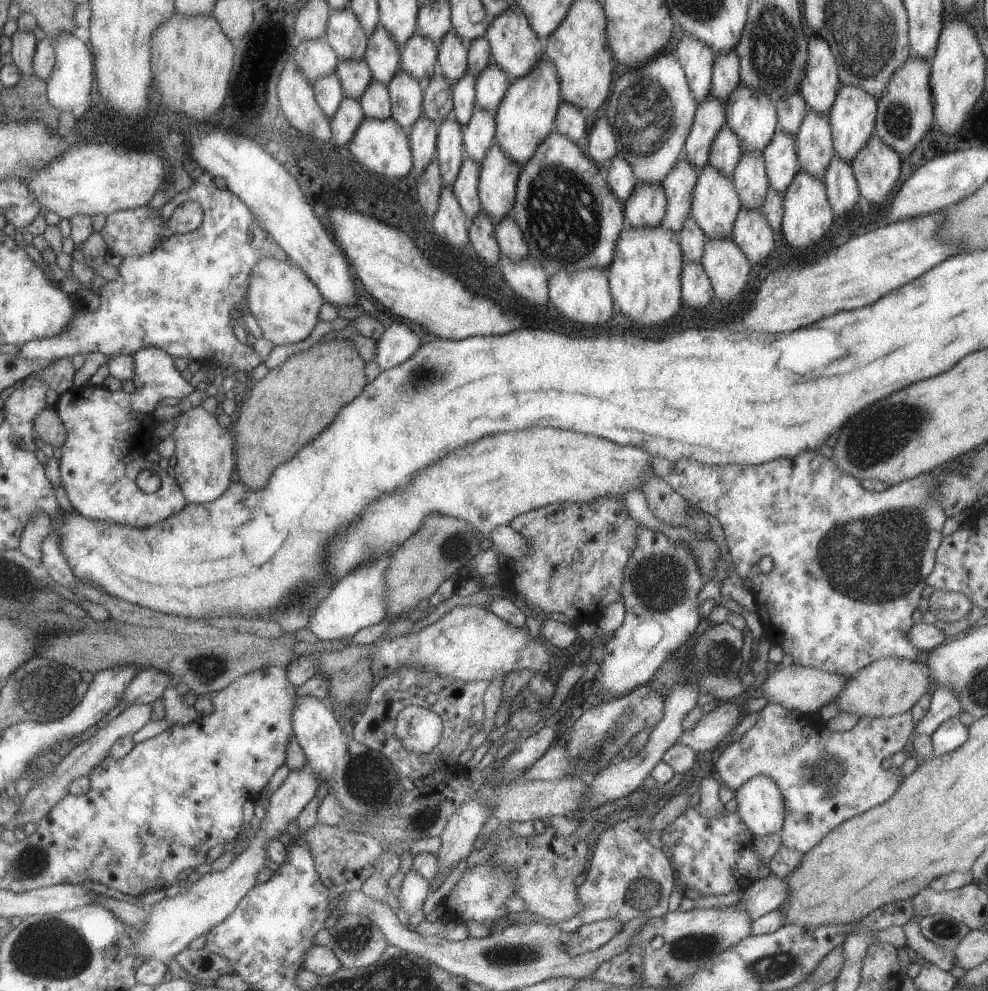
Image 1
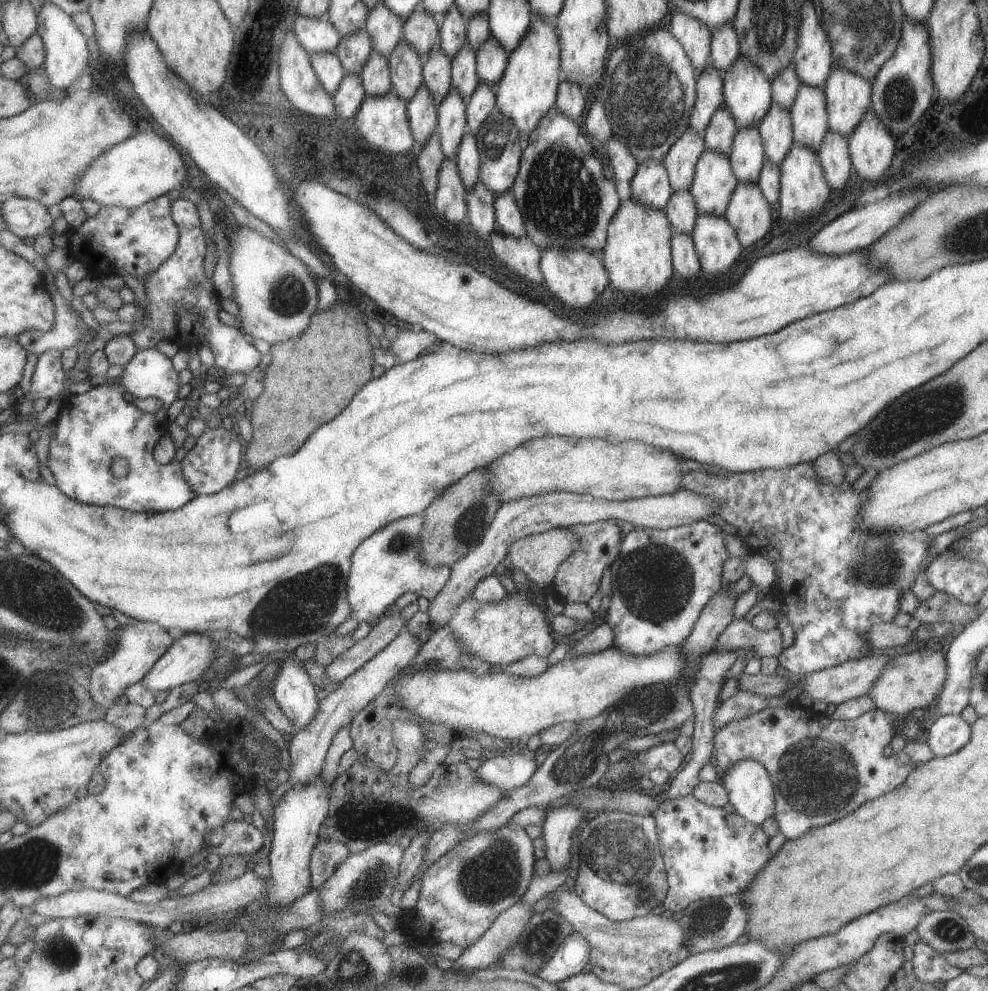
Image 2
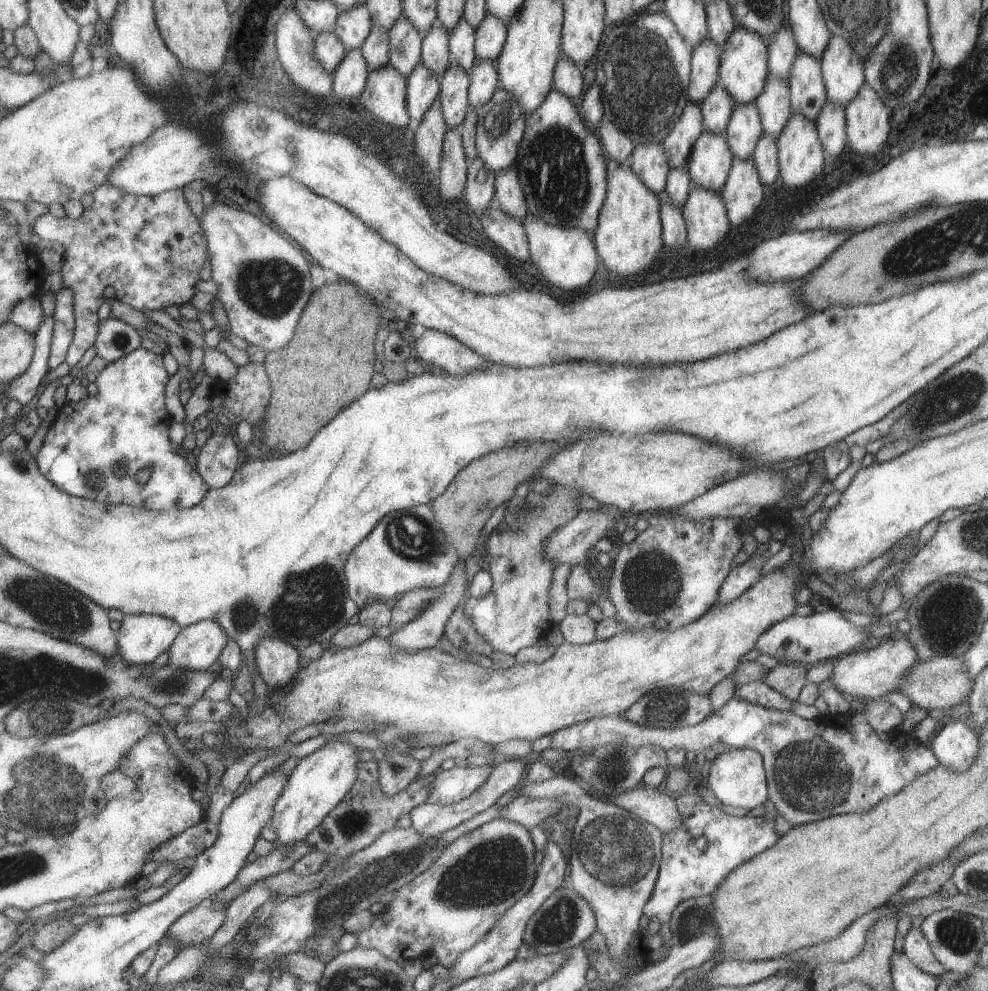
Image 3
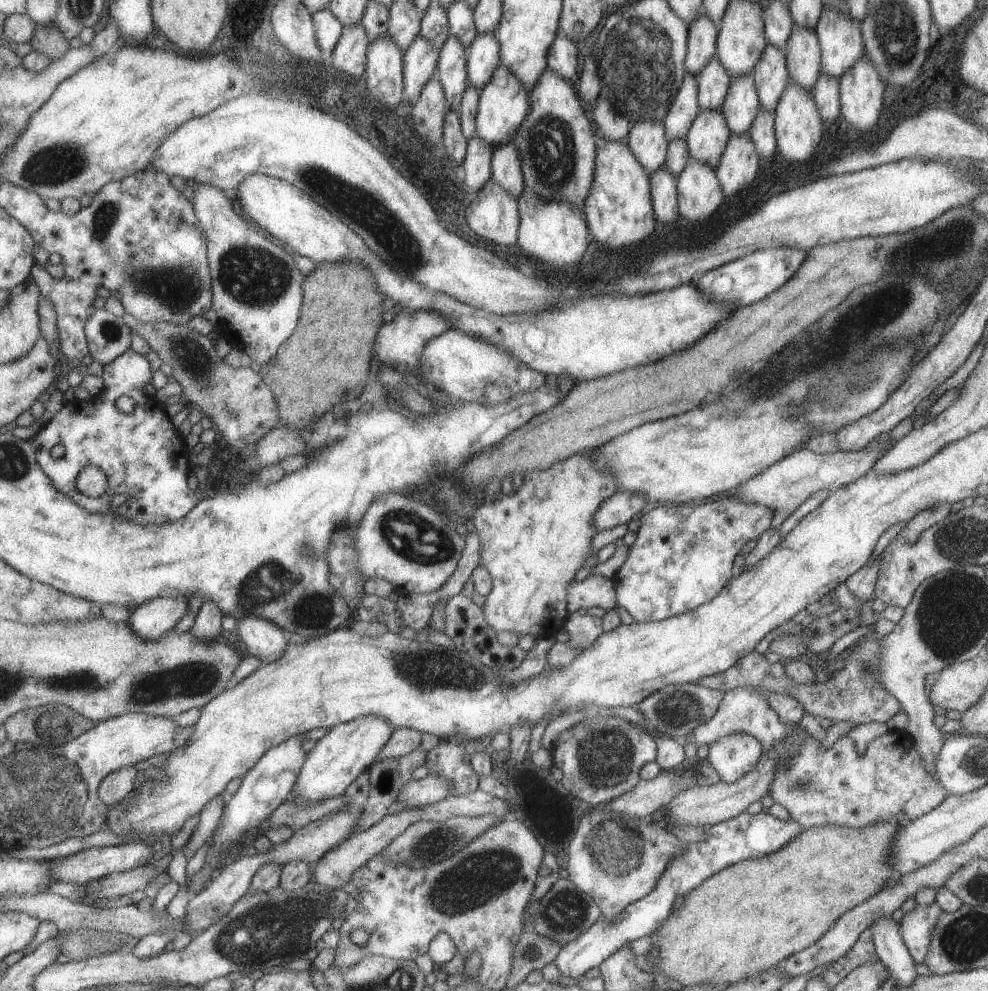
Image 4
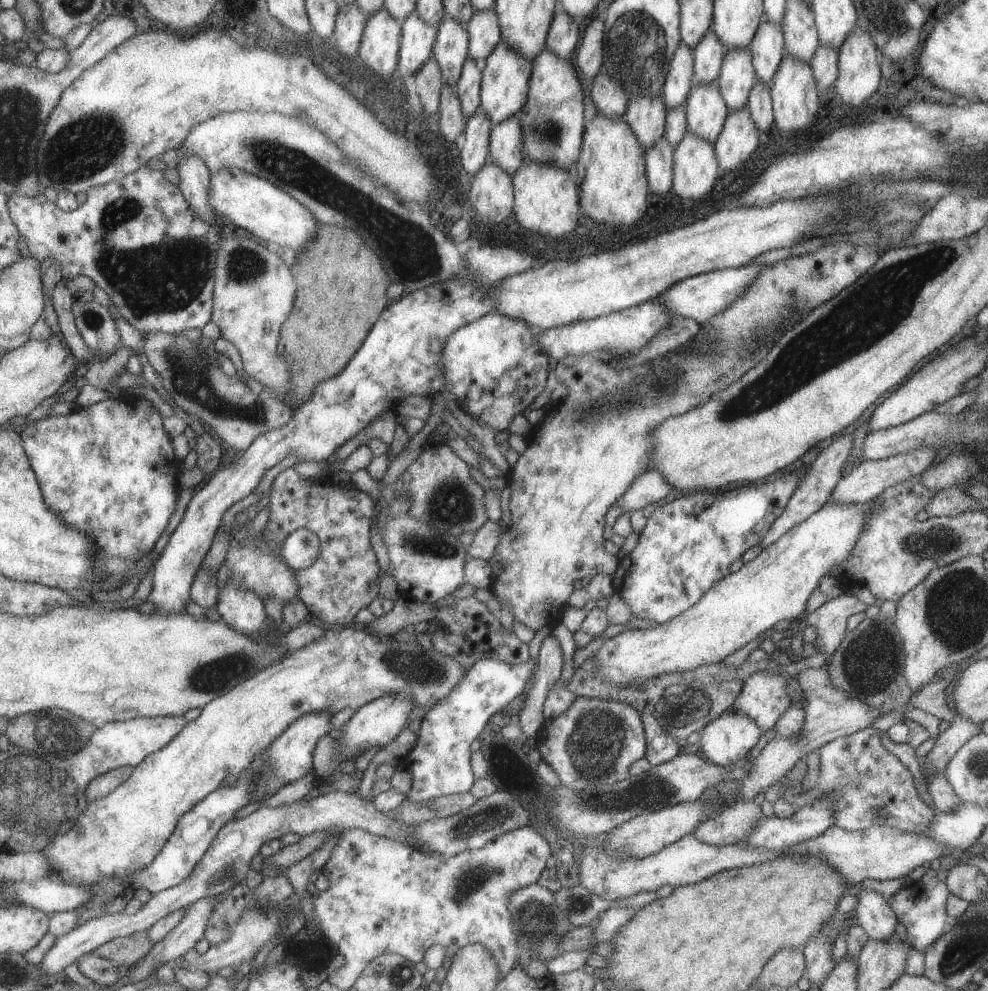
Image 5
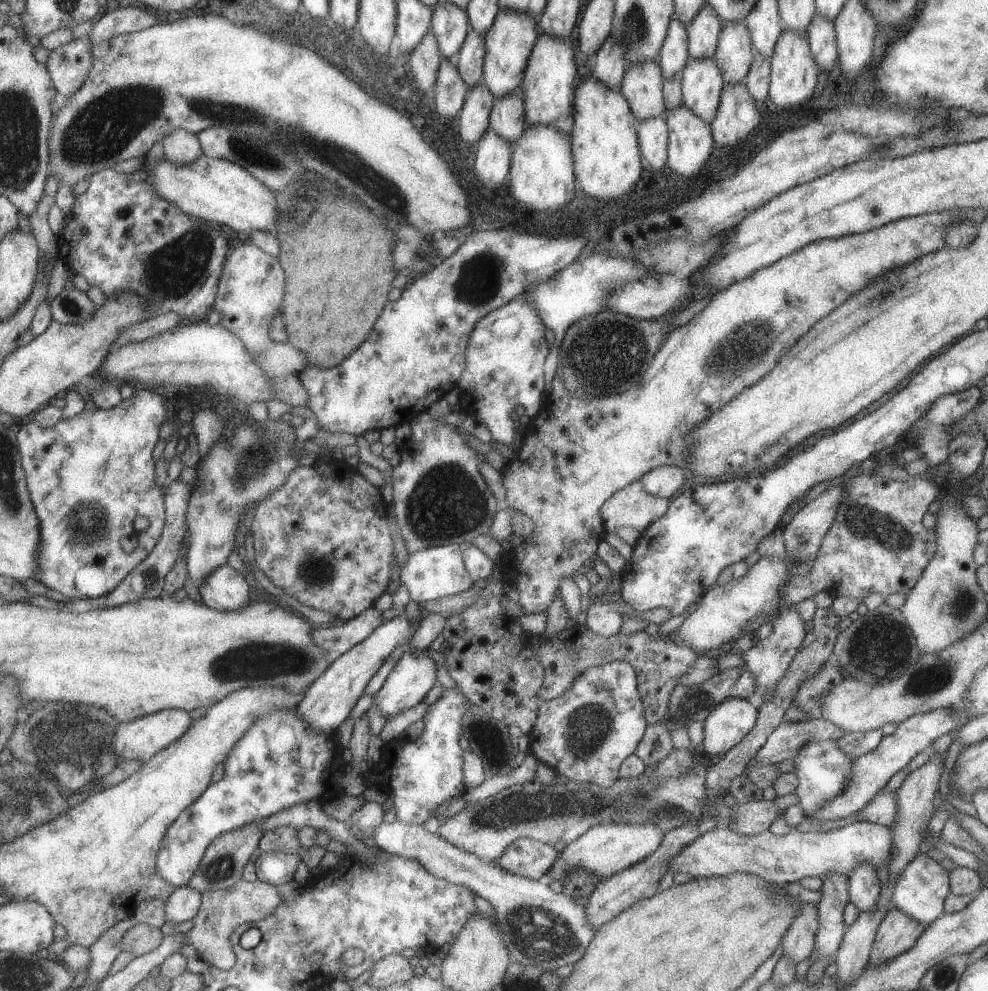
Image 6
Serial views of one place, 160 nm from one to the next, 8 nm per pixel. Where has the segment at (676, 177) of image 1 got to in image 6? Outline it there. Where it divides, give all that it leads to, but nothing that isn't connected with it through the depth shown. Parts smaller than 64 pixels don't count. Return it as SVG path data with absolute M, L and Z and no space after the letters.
M673 14L667 23L667 30L658 52L658 63L664 79L682 71L690 56L687 41L685 24Z

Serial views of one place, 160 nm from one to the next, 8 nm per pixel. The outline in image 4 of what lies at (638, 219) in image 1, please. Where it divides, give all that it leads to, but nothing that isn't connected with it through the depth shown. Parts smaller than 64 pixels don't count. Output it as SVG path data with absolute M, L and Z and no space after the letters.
M635 121L627 133L629 150L647 174L664 163L668 141L662 121Z

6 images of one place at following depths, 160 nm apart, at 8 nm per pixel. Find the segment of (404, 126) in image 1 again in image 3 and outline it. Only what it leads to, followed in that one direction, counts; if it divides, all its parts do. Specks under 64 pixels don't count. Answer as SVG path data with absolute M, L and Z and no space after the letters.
M403 16L388 28L388 62L405 78L419 63L422 37L417 27Z

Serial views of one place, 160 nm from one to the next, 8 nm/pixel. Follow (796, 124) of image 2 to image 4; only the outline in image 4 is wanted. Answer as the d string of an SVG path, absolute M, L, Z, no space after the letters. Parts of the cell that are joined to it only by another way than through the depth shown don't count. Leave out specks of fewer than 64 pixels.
M793 23L784 46L789 80L810 92L821 68L815 31Z

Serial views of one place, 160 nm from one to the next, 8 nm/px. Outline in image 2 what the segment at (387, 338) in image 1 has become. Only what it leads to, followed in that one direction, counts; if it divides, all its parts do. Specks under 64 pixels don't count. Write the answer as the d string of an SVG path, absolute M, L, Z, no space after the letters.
M417 328L409 331L397 330L396 338L390 343L389 349L401 363L413 360L430 344L439 340L431 333Z

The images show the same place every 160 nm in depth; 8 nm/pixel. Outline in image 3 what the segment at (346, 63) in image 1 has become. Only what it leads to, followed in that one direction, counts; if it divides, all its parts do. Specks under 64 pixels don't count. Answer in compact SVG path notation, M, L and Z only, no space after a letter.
M356 4L344 11L338 11L332 30L348 51L360 47L372 27L369 11L363 4Z

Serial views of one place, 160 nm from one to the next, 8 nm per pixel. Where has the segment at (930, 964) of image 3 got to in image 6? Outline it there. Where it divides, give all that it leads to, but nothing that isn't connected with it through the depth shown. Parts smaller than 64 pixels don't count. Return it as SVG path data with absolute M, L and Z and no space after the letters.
M925 853L915 855L915 858L910 860L901 871L900 877L893 887L892 903L901 912L907 913L907 916L917 919L925 930L932 920L944 913L944 900L950 893L948 874L949 871L940 862L929 858Z

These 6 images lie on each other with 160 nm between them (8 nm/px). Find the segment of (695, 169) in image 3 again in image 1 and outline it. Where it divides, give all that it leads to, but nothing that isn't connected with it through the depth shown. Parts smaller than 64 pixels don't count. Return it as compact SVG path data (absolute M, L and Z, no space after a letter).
M707 162L698 172L689 211L689 215L703 231L705 238L711 240L711 238L731 237L732 224L741 205L732 177L724 175Z

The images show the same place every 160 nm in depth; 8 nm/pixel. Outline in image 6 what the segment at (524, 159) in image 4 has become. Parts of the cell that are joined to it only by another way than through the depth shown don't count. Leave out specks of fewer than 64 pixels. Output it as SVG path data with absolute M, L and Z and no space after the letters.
M539 32L519 84L527 124L549 125L571 136L574 88L578 82L568 38Z

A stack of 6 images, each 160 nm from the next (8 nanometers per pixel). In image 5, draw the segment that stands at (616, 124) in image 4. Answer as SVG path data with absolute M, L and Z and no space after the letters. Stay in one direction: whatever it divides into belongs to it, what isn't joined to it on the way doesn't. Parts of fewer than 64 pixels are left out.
M603 64L591 79L590 95L595 112L614 119L621 117L626 107L627 98L623 87L605 71Z

